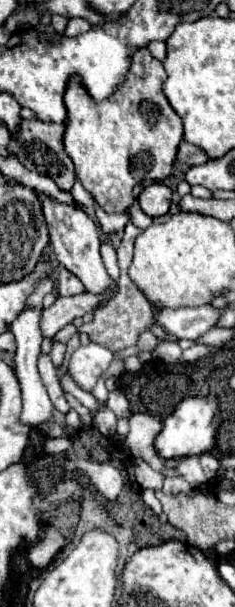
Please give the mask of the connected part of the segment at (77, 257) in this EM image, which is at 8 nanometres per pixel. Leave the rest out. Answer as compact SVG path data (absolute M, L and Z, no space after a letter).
M40 191L36 195L38 195L38 201L42 203L42 213L48 223L50 243L54 247L58 263L62 267L66 267L70 273L74 273L82 281L82 285L86 287L88 293L106 293L106 289L110 289L110 285L116 285L116 283L108 275L104 261L100 257L102 239L100 239L100 231L94 223L94 219L82 207L58 203L54 197L40 193Z

